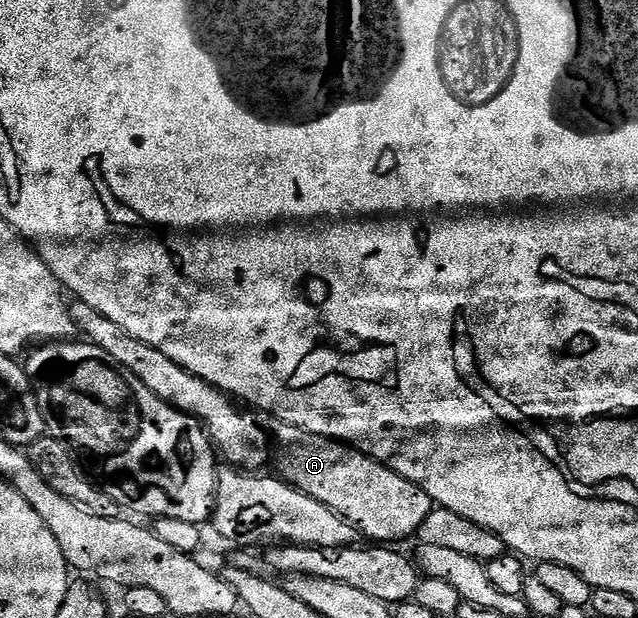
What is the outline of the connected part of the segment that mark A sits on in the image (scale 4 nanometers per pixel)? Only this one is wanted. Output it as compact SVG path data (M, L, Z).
M284 425L281 430L280 445L284 448L284 454L280 457L279 472L289 485L294 485L306 495L318 499L318 503L326 503L330 511L342 515L342 519L350 522L363 536L365 533L369 537L367 539L369 542L400 543L396 541L404 541L407 537L415 538L419 534L422 522L434 507L432 497L426 495L422 487L410 483L381 461L368 457L359 449L353 449L351 445L345 445L342 441L305 433L304 430L296 429L292 425Z

